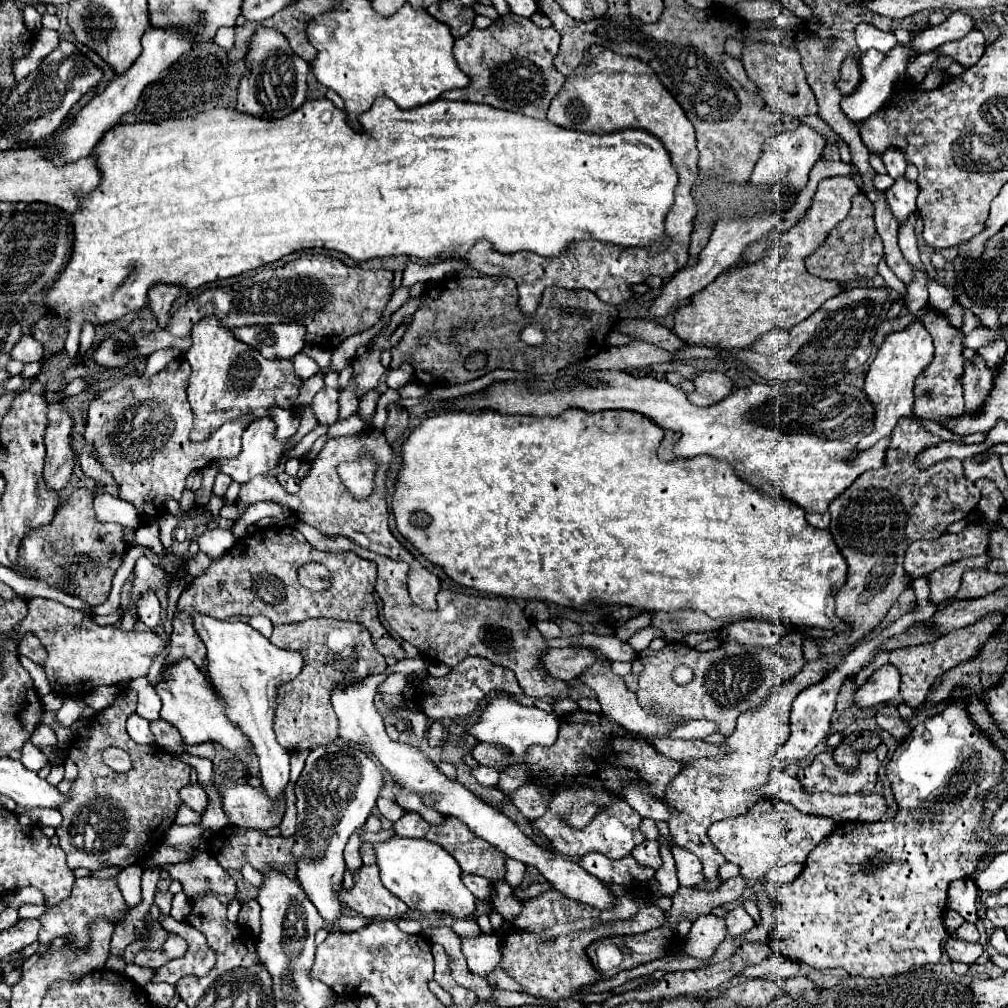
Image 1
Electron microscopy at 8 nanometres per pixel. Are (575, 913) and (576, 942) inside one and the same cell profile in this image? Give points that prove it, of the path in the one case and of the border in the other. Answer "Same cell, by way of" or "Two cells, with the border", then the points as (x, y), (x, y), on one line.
Two cells, with the border (522, 932), (538, 933), (543, 941), (550, 941), (563, 935), (570, 935), (571, 933), (596, 927), (604, 922), (615, 922), (630, 918)

